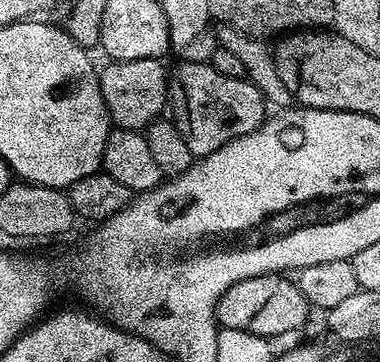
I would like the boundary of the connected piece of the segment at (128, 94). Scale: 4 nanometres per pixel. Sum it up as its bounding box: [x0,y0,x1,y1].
[99,59,167,130]

